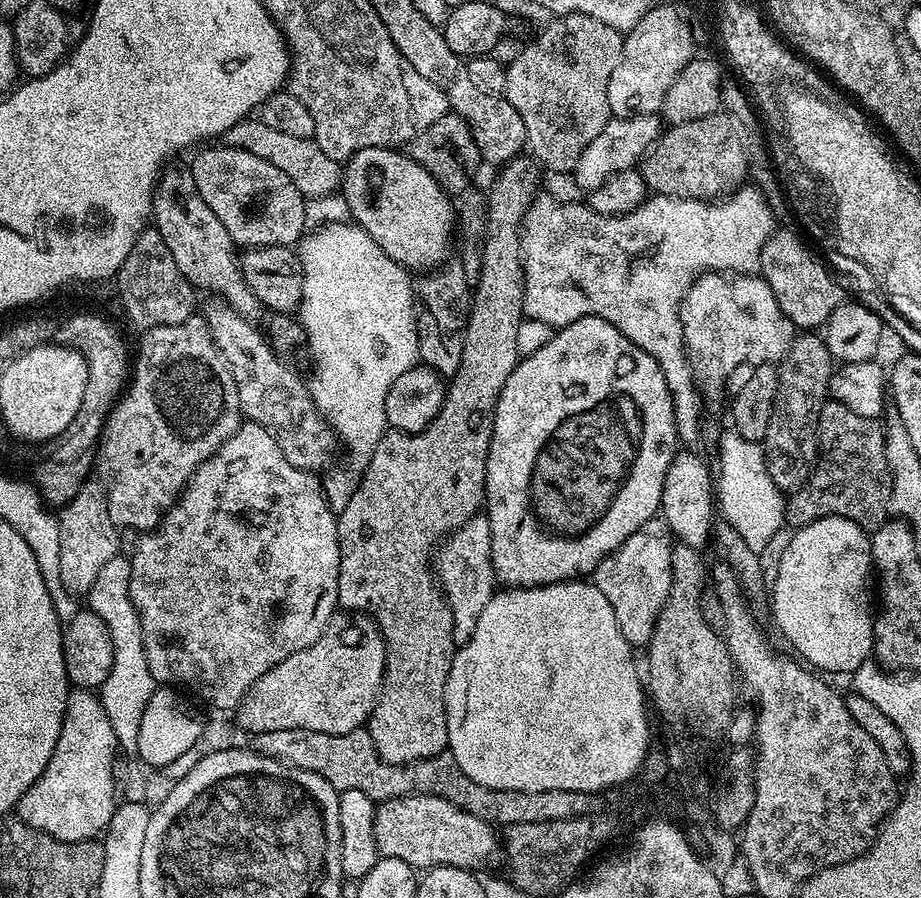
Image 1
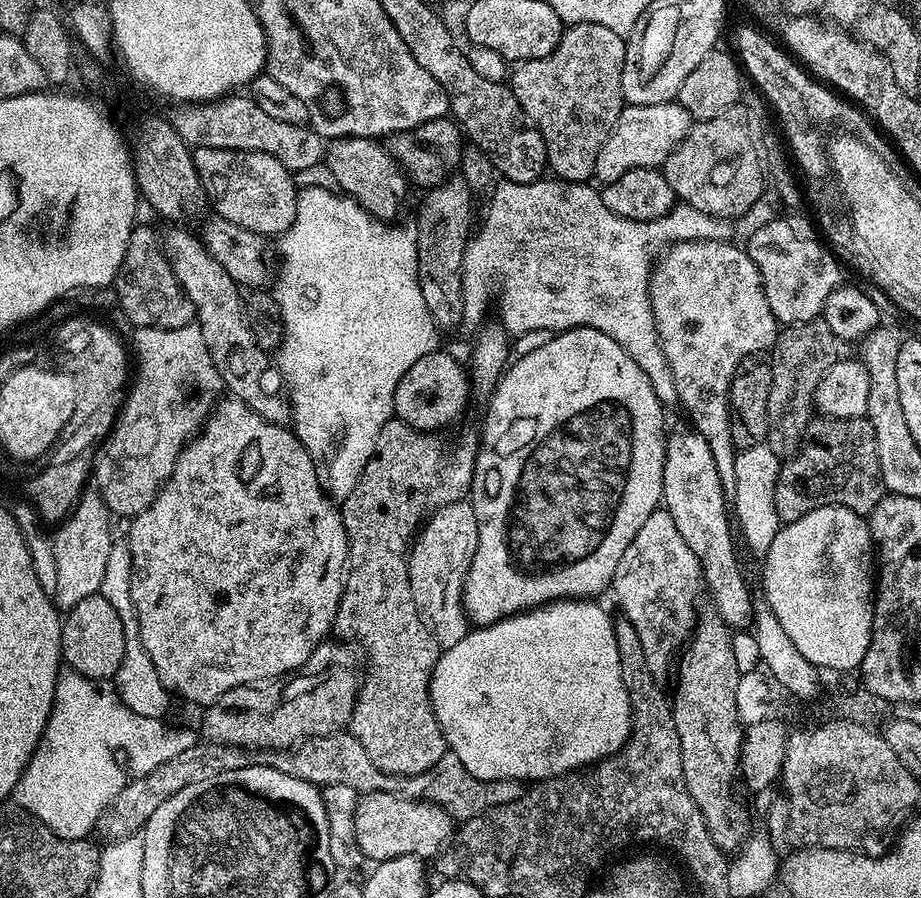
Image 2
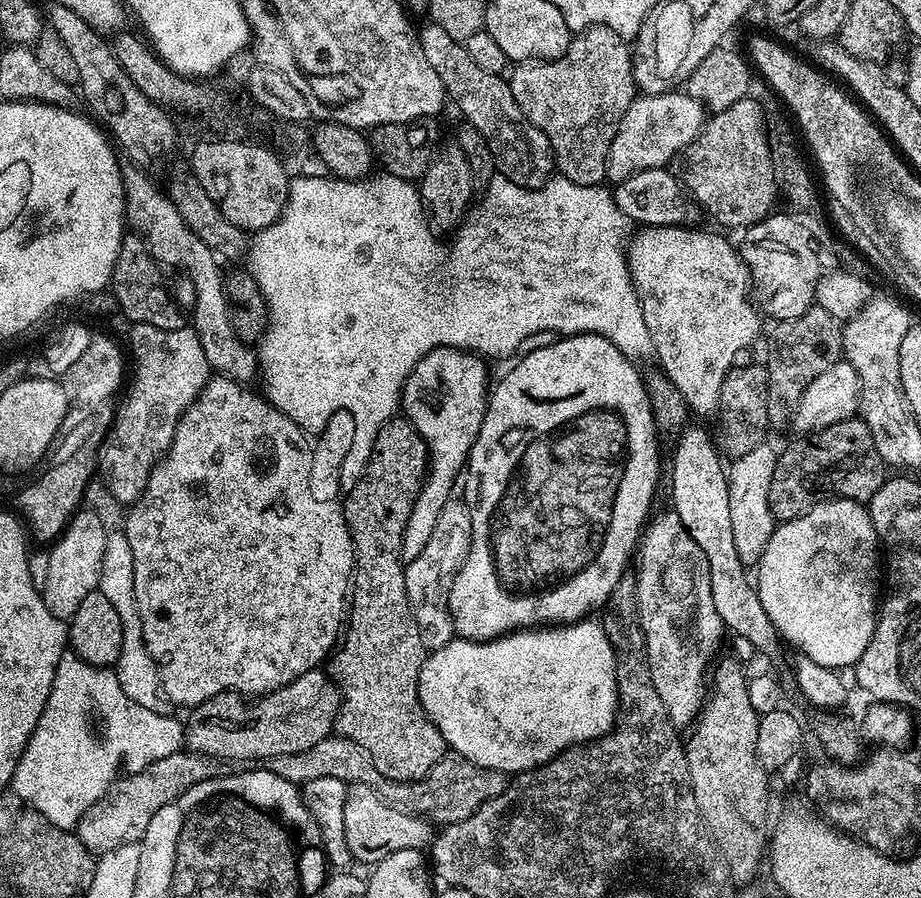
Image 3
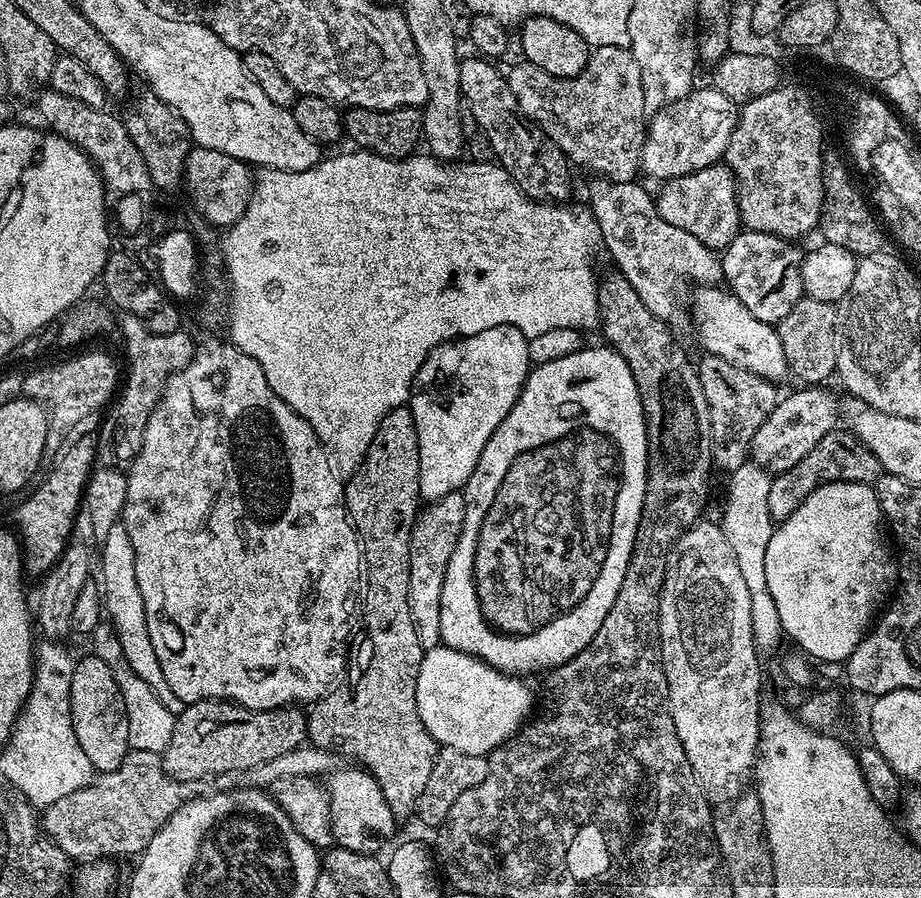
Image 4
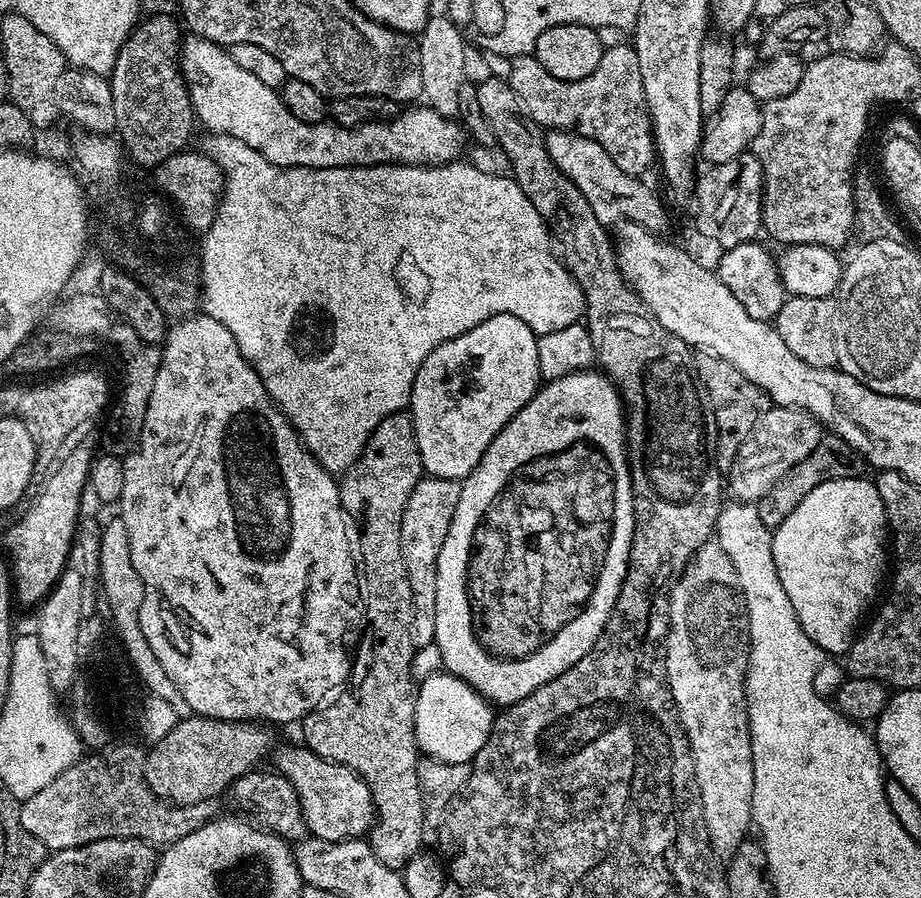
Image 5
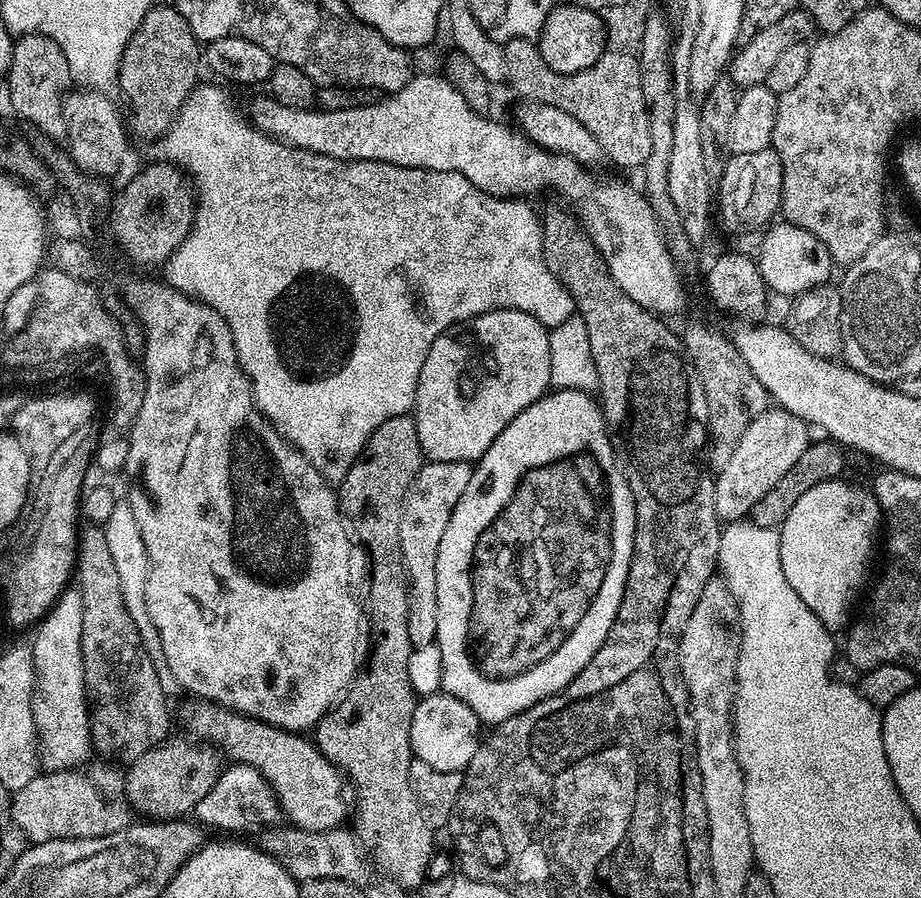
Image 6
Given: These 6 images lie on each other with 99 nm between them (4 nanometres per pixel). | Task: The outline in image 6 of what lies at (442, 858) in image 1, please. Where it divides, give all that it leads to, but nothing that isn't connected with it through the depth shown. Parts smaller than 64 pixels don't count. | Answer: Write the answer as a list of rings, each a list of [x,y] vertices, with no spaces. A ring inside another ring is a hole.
[[[196,698],[191,702],[193,704],[184,708],[187,731],[197,741],[215,746],[229,761],[257,768],[262,778],[272,784],[289,825],[307,832],[325,832],[345,823],[344,815],[350,812],[349,797],[348,800],[344,797],[345,777],[307,735],[287,732],[285,728],[233,712],[231,708],[213,704],[210,700]]]

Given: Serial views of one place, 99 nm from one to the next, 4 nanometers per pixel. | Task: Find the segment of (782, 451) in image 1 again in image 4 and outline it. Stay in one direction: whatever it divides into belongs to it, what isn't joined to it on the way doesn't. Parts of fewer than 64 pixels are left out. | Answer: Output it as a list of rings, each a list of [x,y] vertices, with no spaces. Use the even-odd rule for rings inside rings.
[[[801,298],[775,325],[777,334],[782,338],[782,350],[788,363],[788,371],[794,377],[800,379],[804,386],[820,386],[824,380],[833,379],[838,362],[838,354],[844,351],[844,339],[840,333],[840,310],[836,304],[830,302],[818,302]]]

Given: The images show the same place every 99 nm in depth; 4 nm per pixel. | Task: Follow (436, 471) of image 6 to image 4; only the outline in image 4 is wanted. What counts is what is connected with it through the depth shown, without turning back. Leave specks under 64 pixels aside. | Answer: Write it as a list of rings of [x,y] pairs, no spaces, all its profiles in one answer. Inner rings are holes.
[[[463,491],[451,492],[446,494],[446,498],[431,501],[417,515],[416,522],[412,525],[408,601],[410,618],[414,622],[418,642],[425,650],[441,647],[442,582],[446,582],[446,566],[450,566],[450,554],[454,554],[454,546],[458,546],[458,538],[462,534],[462,522],[465,518],[466,502]]]

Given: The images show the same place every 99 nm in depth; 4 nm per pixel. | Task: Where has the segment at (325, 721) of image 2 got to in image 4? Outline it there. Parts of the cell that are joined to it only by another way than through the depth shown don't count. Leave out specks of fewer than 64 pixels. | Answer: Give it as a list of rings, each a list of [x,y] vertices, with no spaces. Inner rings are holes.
[[[199,700],[179,710],[174,734],[170,734],[168,748],[162,754],[164,770],[175,780],[205,780],[208,776],[226,774],[226,770],[246,770],[301,747],[308,738],[308,718],[300,706],[255,712],[226,700]]]

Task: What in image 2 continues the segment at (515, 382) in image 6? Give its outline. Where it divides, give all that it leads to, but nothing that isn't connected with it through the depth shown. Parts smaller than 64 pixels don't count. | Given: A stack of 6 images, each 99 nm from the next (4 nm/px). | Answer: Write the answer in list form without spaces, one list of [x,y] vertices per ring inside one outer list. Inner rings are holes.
[[[437,350],[418,358],[418,362],[414,362],[414,366],[410,366],[406,374],[402,374],[398,382],[398,390],[394,390],[392,395],[394,398],[392,410],[395,419],[405,420],[417,432],[436,432],[447,424],[454,423],[463,414],[464,407],[468,404],[468,396],[470,397],[470,377],[465,365],[463,363],[460,365],[450,353]]]

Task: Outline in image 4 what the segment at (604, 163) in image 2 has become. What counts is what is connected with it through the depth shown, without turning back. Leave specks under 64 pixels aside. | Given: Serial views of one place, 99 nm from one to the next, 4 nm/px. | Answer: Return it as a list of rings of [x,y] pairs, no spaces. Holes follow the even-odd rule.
[[[714,86],[707,87],[695,89],[685,100],[659,109],[653,115],[656,116],[653,120],[651,117],[644,137],[644,153],[640,156],[643,175],[653,176],[654,179],[660,180],[659,182],[667,182],[676,176],[685,176],[691,172],[709,168],[723,159],[733,131],[737,128],[740,106],[737,101],[728,98]]]

